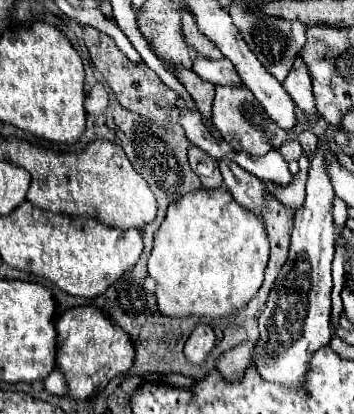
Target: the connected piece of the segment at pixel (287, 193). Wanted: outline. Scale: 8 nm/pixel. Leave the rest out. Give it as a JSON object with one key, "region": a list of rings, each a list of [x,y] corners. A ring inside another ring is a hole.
{"region":[[[301,155],[299,161],[299,172],[290,184],[283,188],[277,188],[273,182],[263,182],[266,190],[275,196],[286,207],[297,210],[302,207],[305,200],[305,187],[307,182],[308,169],[310,167],[309,158]]]}

